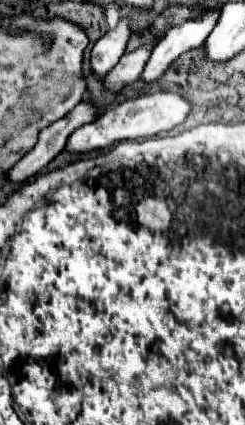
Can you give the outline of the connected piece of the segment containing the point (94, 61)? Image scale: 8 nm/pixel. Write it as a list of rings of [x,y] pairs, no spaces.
[[[121,19],[115,29],[109,29],[91,49],[91,71],[97,79],[103,79],[107,71],[111,71],[121,55],[125,53],[125,45],[129,39],[129,23]]]

